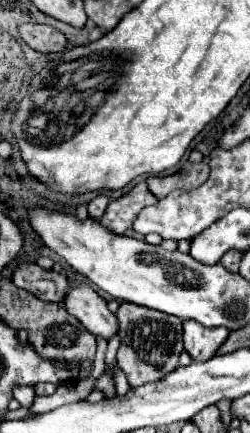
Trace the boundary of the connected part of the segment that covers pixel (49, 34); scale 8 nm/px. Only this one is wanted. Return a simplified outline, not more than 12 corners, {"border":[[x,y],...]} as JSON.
{"border":[[21,24],[21,38],[39,52],[63,52],[65,36],[41,24]]}

